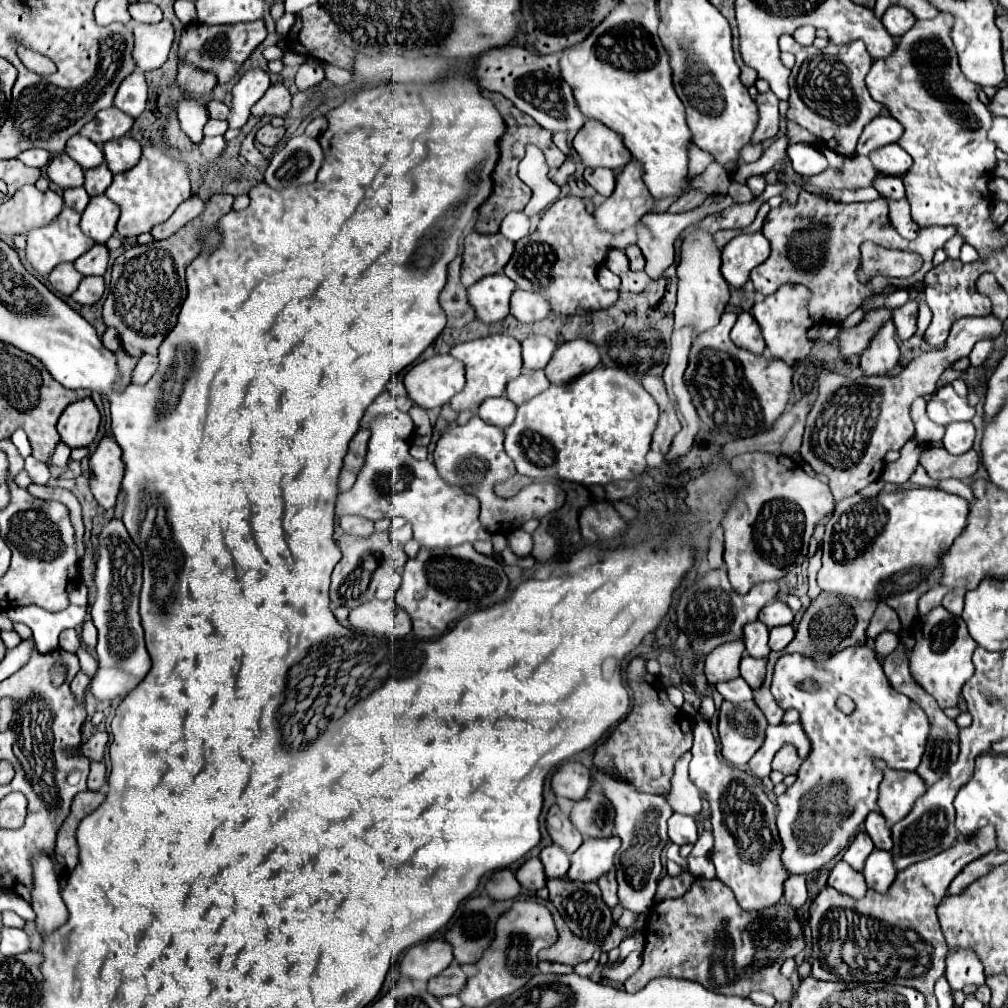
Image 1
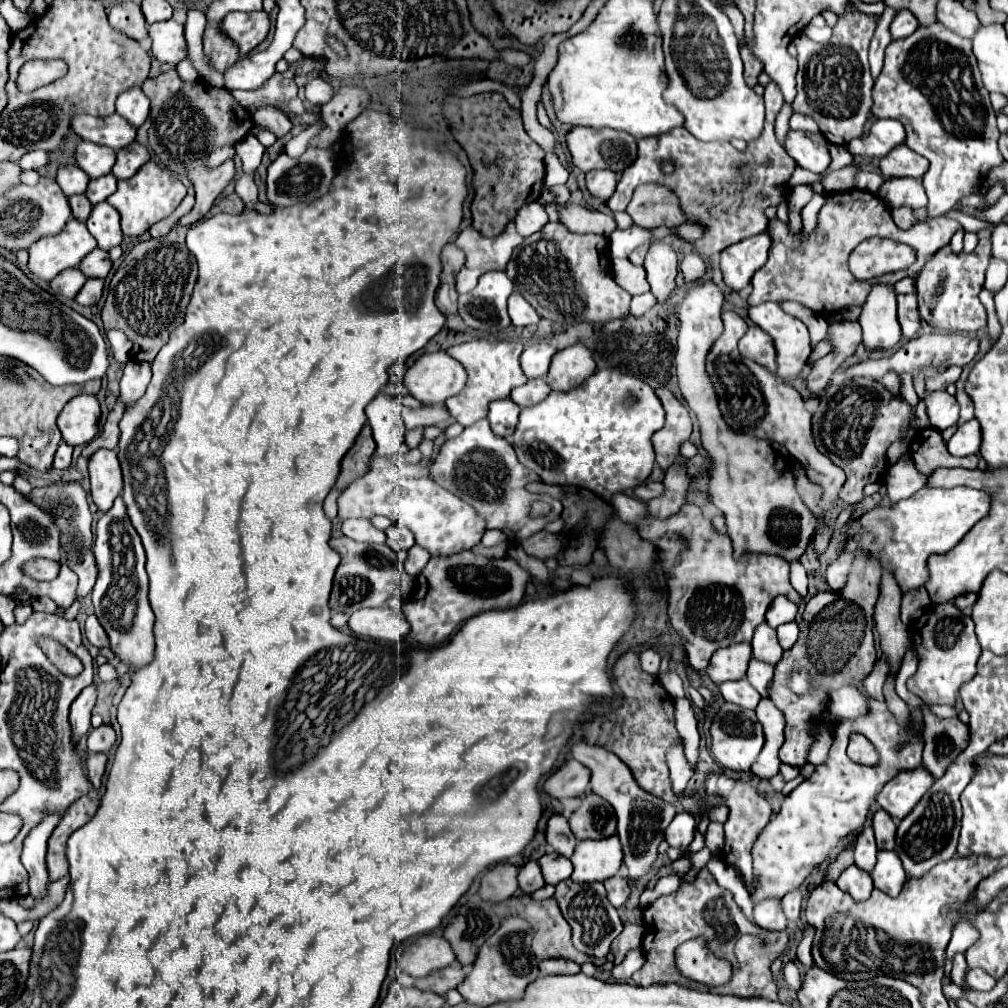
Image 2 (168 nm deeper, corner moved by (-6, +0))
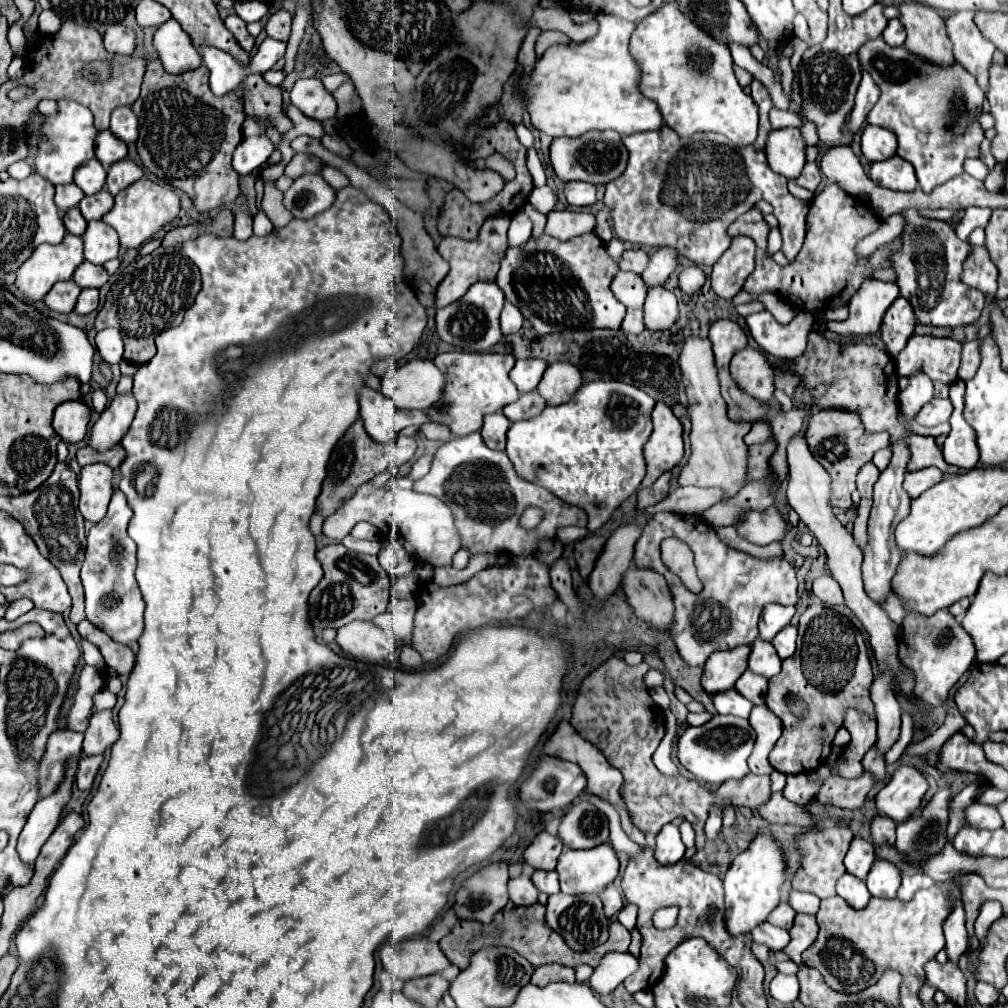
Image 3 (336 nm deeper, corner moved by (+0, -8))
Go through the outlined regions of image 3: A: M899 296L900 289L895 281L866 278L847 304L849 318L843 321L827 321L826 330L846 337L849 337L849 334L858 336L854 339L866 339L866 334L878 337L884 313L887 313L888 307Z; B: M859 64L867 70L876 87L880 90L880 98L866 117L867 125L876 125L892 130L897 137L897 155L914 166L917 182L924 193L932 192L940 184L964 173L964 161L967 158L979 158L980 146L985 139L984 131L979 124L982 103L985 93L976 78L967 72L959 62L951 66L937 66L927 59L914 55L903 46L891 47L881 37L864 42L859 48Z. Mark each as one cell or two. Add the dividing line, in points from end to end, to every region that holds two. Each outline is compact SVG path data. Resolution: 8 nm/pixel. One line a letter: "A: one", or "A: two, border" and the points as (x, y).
A: one
B: one

